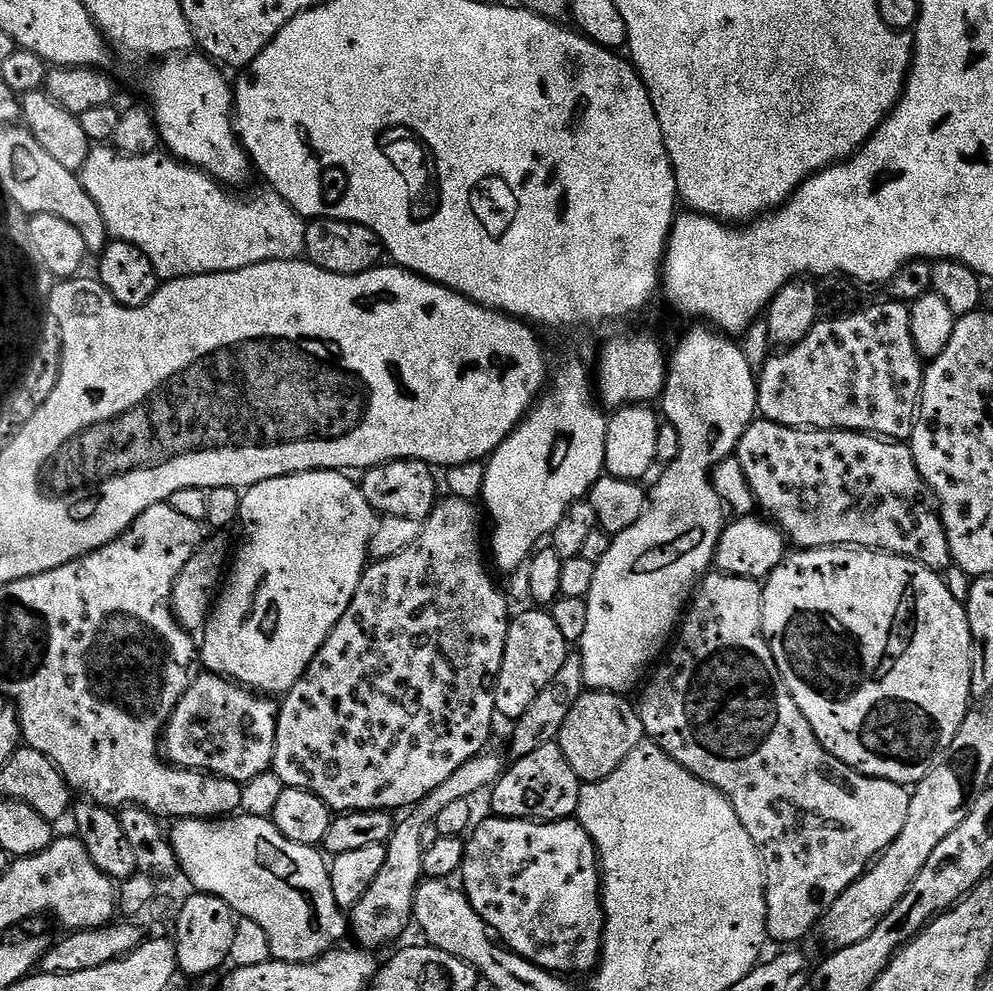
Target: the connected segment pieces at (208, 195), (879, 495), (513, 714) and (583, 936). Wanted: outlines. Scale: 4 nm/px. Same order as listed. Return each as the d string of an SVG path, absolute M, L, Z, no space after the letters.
M96 146L86 158L84 165L80 167L78 175L86 194L90 194L90 198L94 198L94 202L98 202L98 210L102 210L102 218L106 218L109 237L138 246L138 250L142 250L142 254L146 254L146 258L150 258L150 262L161 281L177 280L187 276L218 274L219 272L237 272L246 266L254 266L267 260L295 260L304 256L308 224L305 217L297 214L277 192L263 190L264 192L252 192L248 197L231 196L228 193L231 191L226 190L225 185L215 180L213 176L209 176L207 172L201 172L200 169L184 163L183 160L177 160L175 156L165 154L163 151L157 150L154 154L146 154L145 156L124 156L111 146Z
M757 418L742 434L734 454L740 460L750 490L756 495L759 511L797 549L874 548L907 556L933 570L953 567L950 542L946 542L946 530L940 517L940 505L932 487L916 468L912 449L907 443L893 442L867 432L787 428Z
M536 610L540 612L520 612L511 617L506 634L506 650L502 654L502 666L496 679L496 711L501 717L505 716L508 722L515 722L522 714L526 714L530 702L550 686L554 674L562 670L564 663L568 661L570 655L570 645L566 638L562 638L562 633L558 631L558 626L554 623L551 611Z
M493 815L492 820L484 820L471 829L464 849L464 866L462 877L462 891L474 910L482 917L489 929L502 941L503 947L516 952L531 964L537 964L548 972L557 974L572 974L568 972L588 972L599 965L600 951L604 945L604 901L602 899L602 877L600 875L600 855L596 852L590 834L580 824L579 820L569 818L566 820L508 820L504 816Z

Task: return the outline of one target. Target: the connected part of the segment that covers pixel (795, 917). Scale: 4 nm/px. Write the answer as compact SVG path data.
M713 571L705 575L695 589L690 603L686 608L686 615L674 636L674 643L667 653L668 661L652 676L648 685L643 685L644 693L638 699L640 721L644 727L645 737L651 743L657 744L662 751L674 762L678 762L694 774L702 782L713 784L734 806L734 814L738 814L738 822L746 826L746 834L756 844L760 852L760 861L764 864L764 893L766 894L766 910L768 911L769 937L796 936L799 932L808 932L817 927L818 921L826 911L826 906L833 904L839 898L842 886L853 884L859 876L868 871L870 865L879 857L881 852L888 849L902 834L902 826L906 826L906 814L910 810L912 801L909 789L902 784L895 784L889 780L879 780L873 776L864 776L854 771L838 758L834 758L818 742L814 730L810 730L810 722L798 710L798 702L790 694L778 666L774 662L774 654L770 654L770 646L764 637L762 626L762 598L764 593L761 585L754 580L747 580L741 576L725 576L722 572Z

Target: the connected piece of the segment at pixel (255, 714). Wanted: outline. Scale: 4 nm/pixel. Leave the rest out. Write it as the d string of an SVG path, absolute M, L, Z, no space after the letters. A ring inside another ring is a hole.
M201 671L182 694L162 733L162 748L177 768L203 770L236 780L241 786L269 771L276 741L277 701L227 676Z

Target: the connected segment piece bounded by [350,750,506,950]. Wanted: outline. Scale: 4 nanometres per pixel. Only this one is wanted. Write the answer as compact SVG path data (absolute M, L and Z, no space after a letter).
M485 750L480 755L474 757L470 762L466 762L438 790L434 790L426 798L422 798L407 813L408 816L403 821L397 823L395 830L389 838L386 850L386 863L382 866L382 871L378 873L378 878L374 878L370 890L362 894L362 902L358 902L350 910L350 932L356 935L355 943L369 950L380 950L383 944L392 944L404 931L408 924L413 923L414 898L416 897L416 886L421 883L424 871L422 870L422 858L424 849L419 845L419 839L424 827L436 822L438 814L449 802L462 800L471 797L471 792L480 792L491 789L492 785L500 781L501 776L506 771L506 763L500 756L495 756L492 750Z

